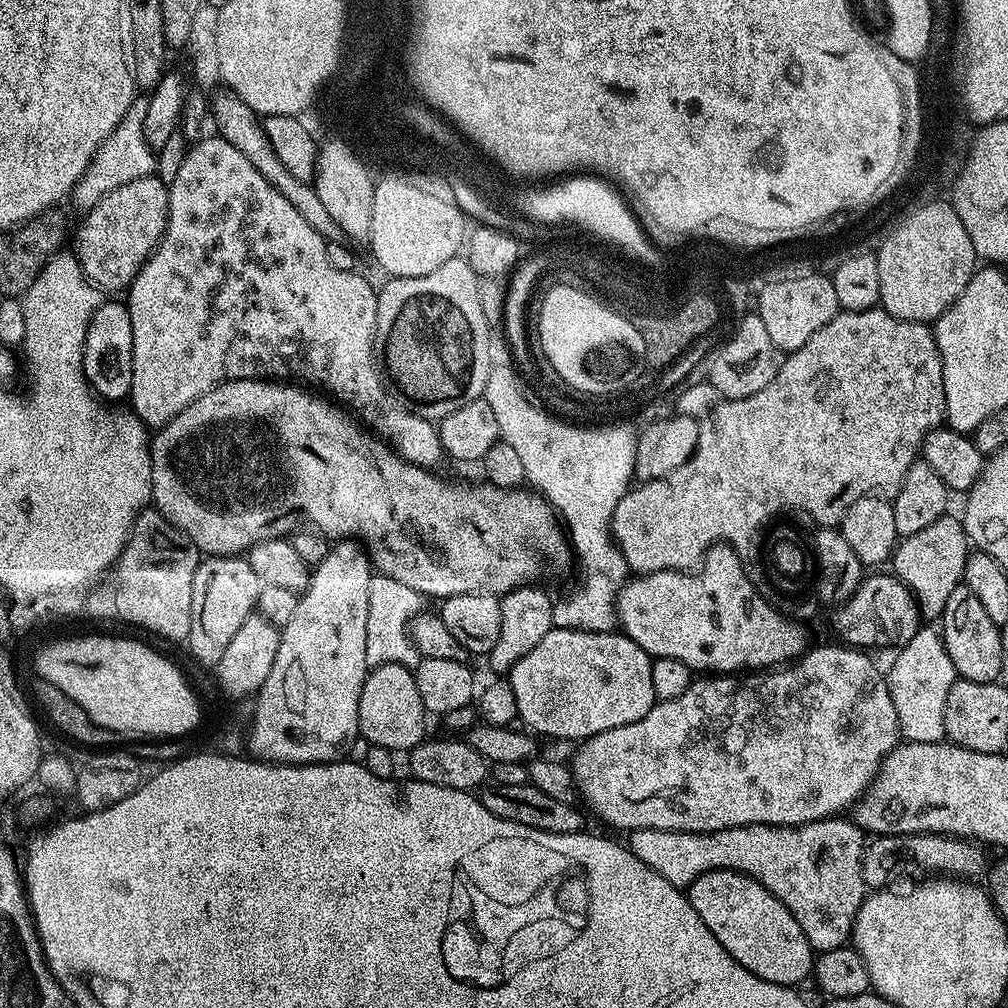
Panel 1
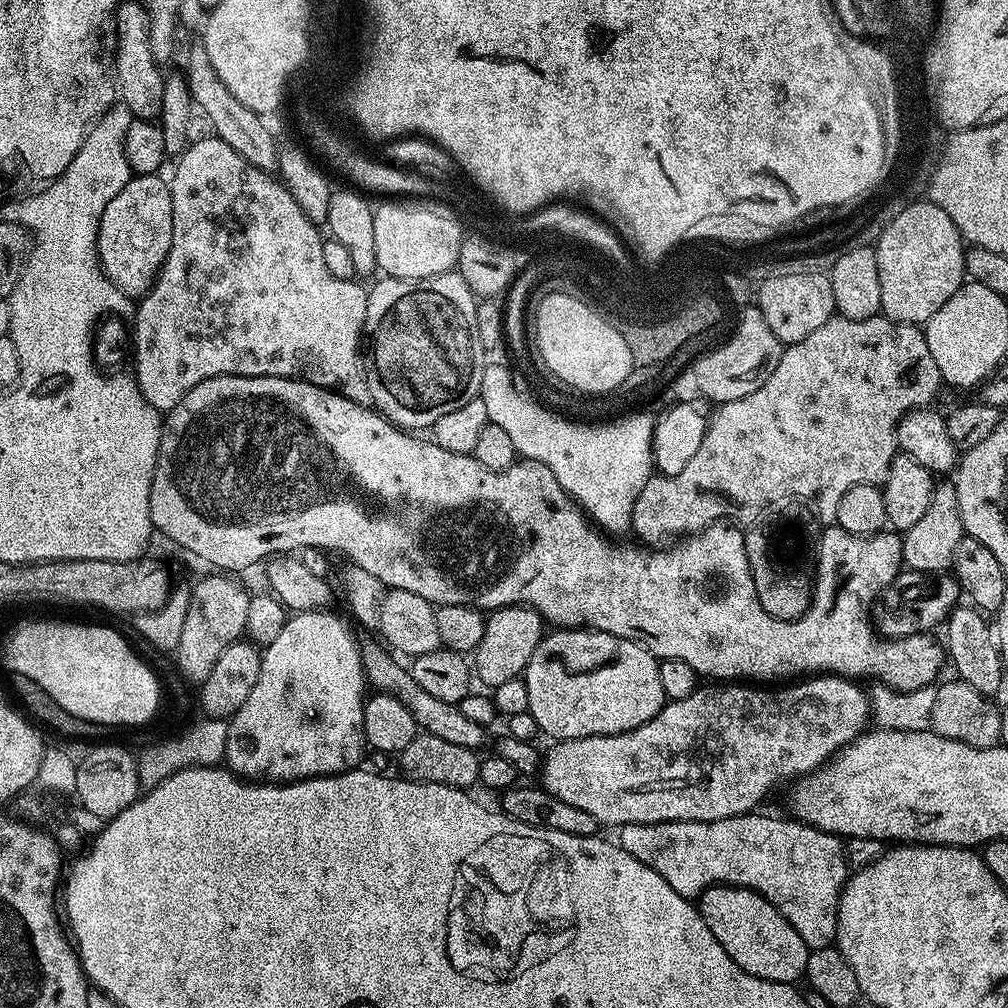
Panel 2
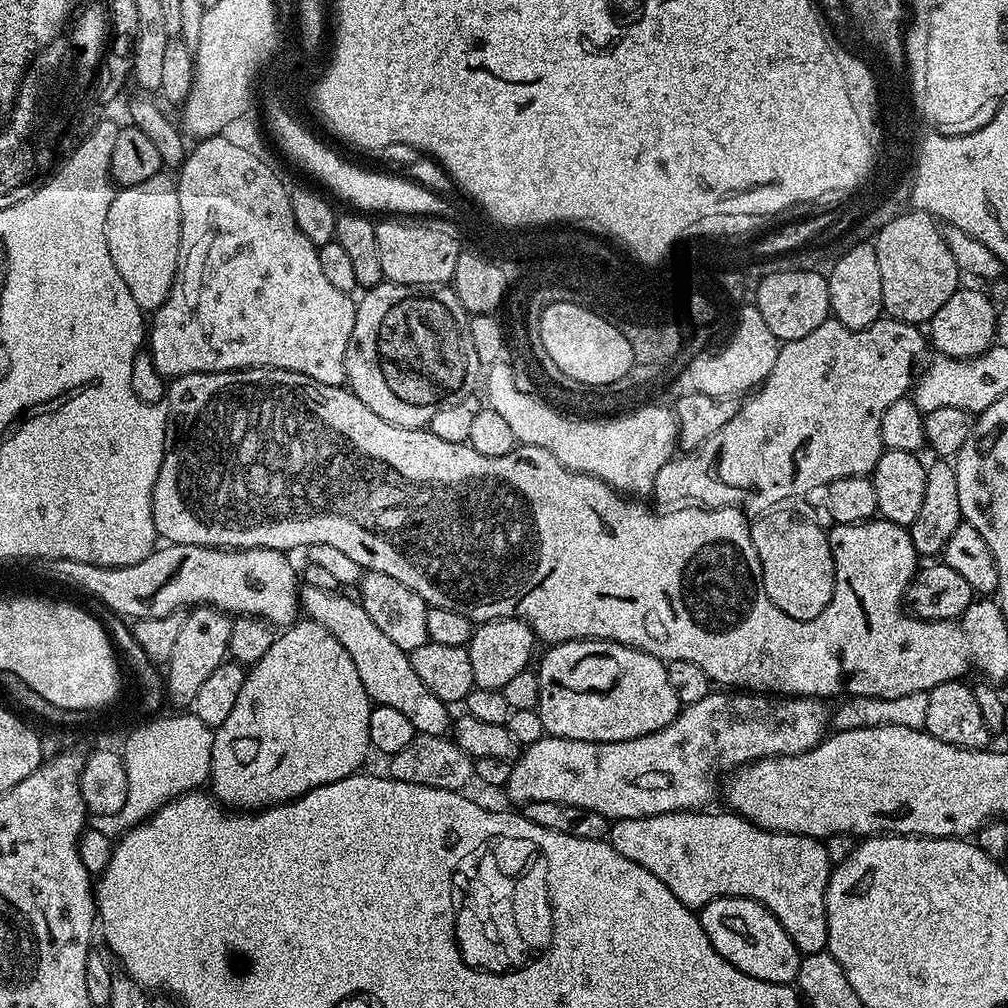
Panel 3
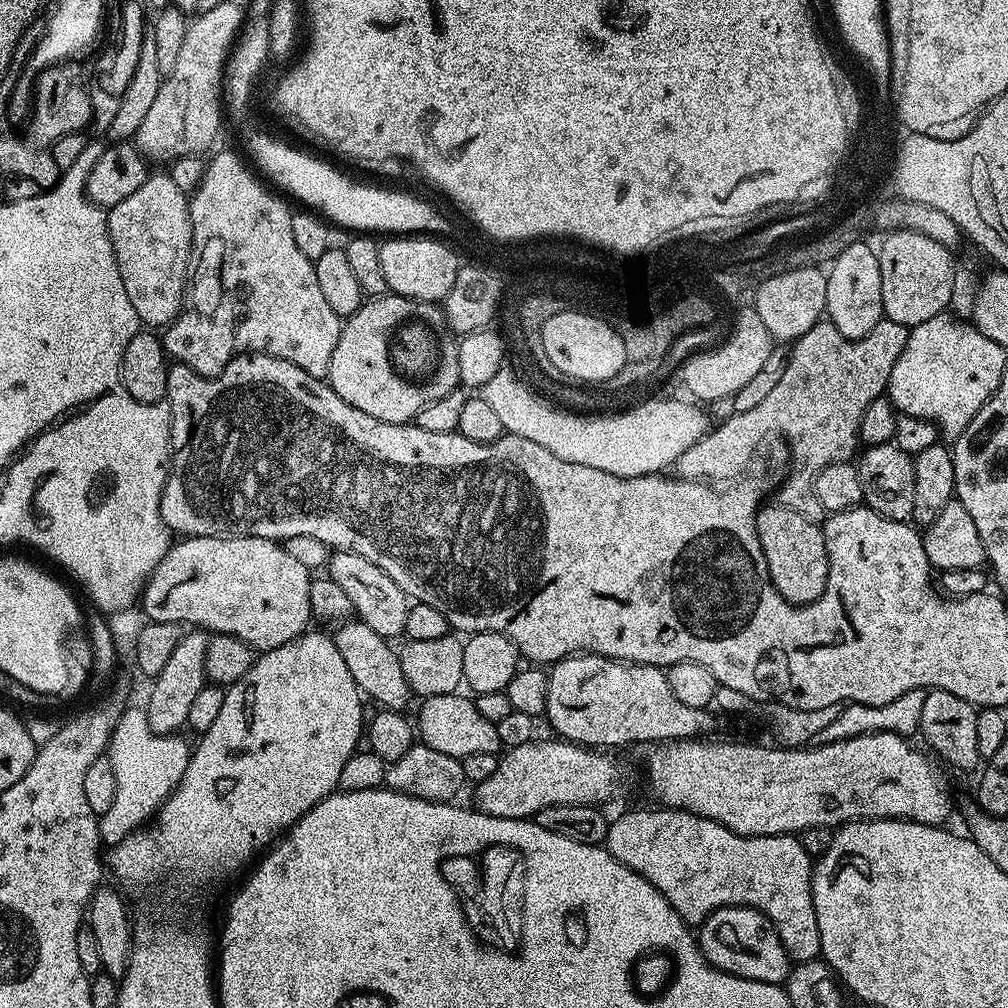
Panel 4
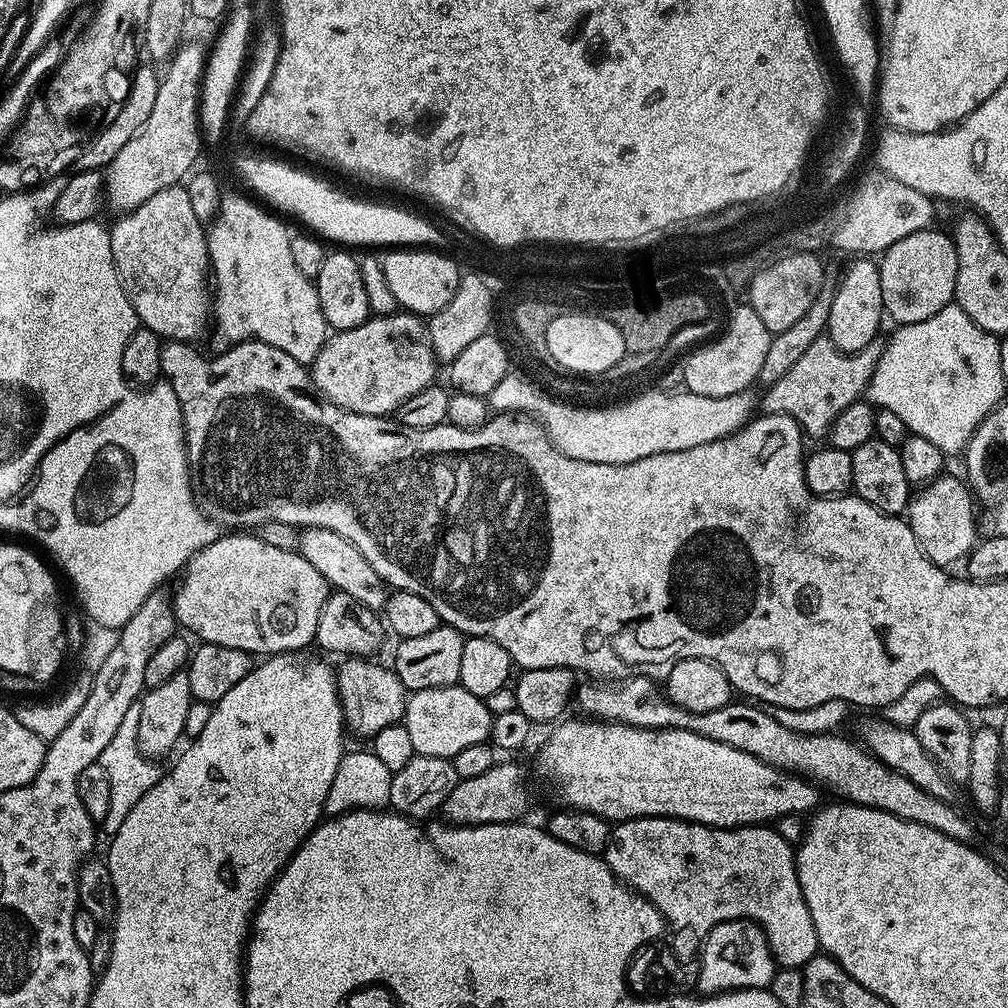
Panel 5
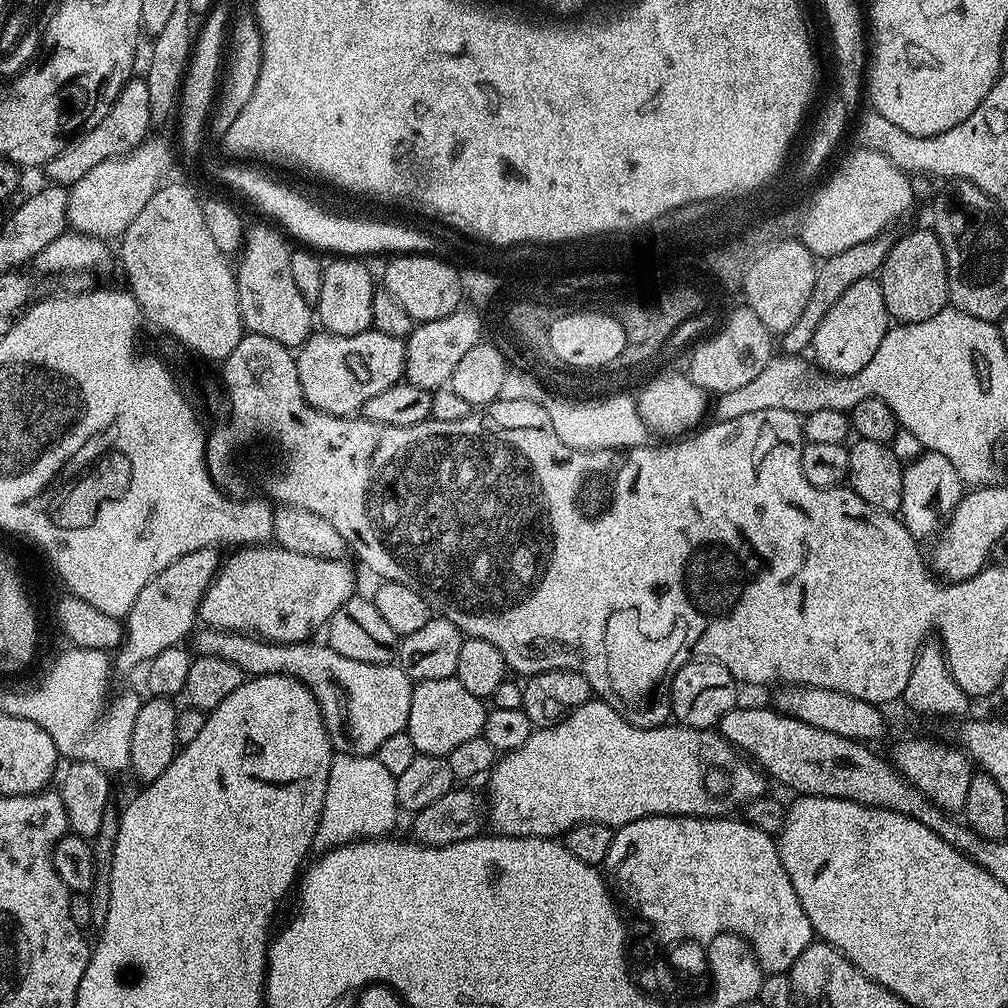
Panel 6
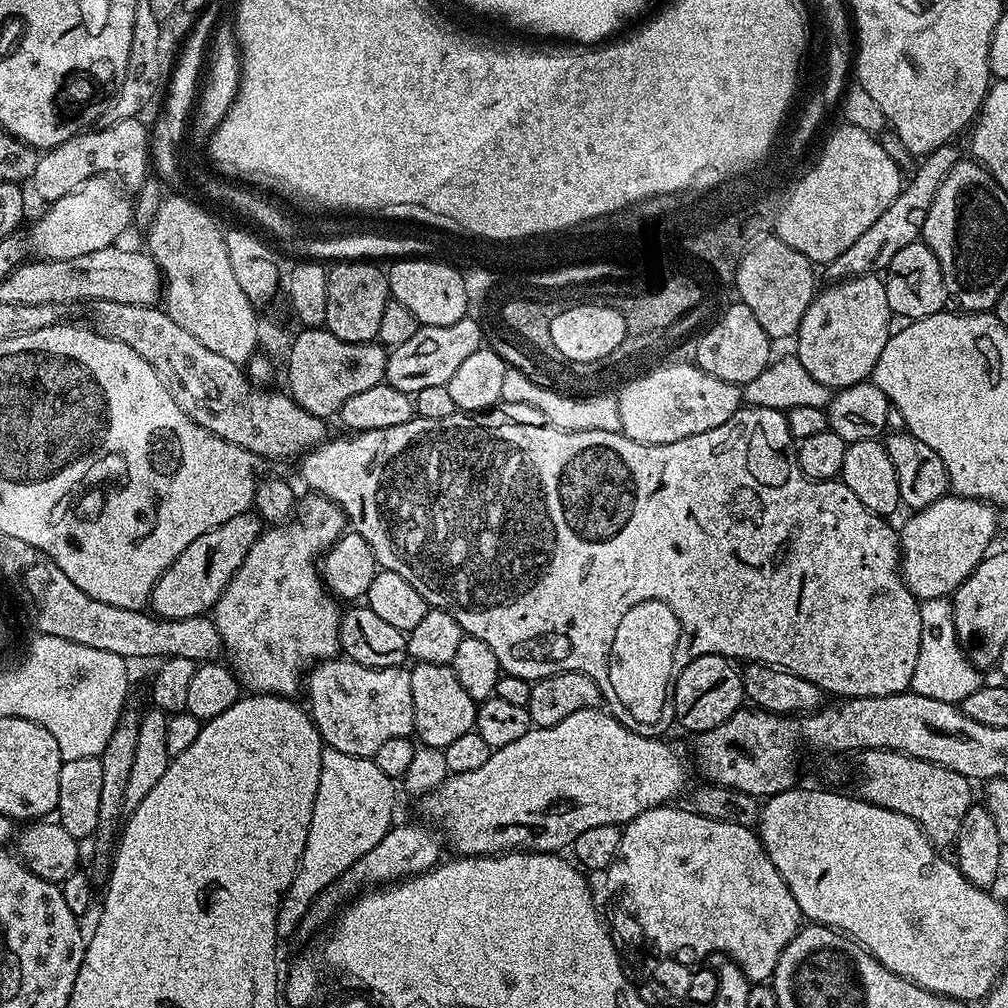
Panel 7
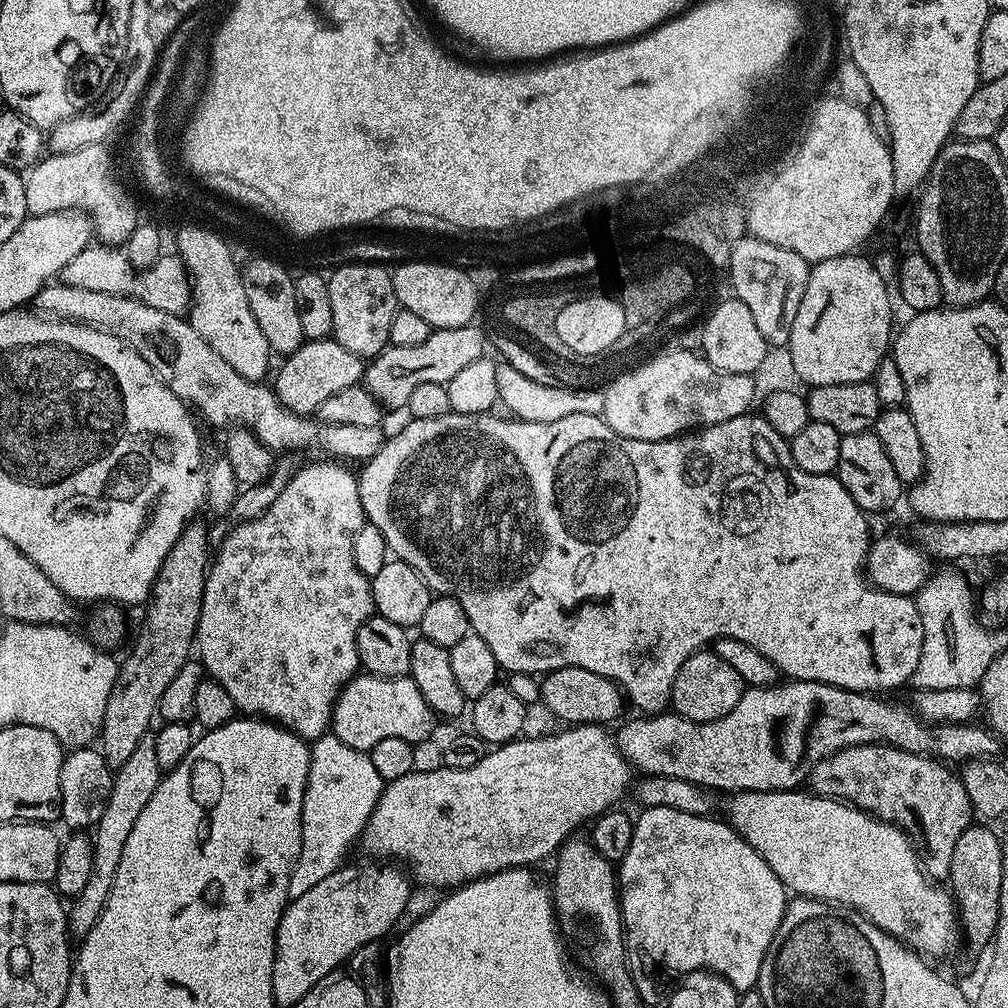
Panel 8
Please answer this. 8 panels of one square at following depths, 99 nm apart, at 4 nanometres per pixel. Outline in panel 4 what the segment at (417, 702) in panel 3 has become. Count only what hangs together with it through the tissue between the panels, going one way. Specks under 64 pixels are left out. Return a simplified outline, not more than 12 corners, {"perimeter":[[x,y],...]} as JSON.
{"perimeter":[[358,618],[334,632],[338,654],[369,701],[407,709],[397,649]]}

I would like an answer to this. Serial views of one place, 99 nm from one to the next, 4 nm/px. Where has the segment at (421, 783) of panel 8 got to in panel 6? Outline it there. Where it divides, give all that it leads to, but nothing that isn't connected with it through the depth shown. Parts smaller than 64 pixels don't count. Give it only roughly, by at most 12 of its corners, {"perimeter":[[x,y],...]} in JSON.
{"perimeter":[[589,698],[487,777],[501,836],[724,818],[766,776],[723,736]]}

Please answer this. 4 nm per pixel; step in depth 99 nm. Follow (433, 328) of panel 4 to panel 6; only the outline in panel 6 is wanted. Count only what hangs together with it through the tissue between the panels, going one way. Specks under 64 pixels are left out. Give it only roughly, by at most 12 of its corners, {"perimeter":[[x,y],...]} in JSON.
{"perimeter":[[313,331],[295,353],[302,394],[359,413],[405,379],[405,341]]}

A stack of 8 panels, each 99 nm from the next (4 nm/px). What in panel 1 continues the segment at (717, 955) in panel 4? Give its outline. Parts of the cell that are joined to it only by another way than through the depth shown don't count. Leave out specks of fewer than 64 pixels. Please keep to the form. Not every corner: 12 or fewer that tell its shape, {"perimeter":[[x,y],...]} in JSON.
{"perimeter":[[730,868],[686,889],[750,974],[800,986],[814,949],[794,914]]}

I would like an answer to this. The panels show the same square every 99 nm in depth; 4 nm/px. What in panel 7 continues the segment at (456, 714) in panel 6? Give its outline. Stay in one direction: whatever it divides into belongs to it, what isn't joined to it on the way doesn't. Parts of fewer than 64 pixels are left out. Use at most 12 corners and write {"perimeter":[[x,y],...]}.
{"perimeter":[[413,663],[415,739],[445,748],[477,701],[446,664]]}

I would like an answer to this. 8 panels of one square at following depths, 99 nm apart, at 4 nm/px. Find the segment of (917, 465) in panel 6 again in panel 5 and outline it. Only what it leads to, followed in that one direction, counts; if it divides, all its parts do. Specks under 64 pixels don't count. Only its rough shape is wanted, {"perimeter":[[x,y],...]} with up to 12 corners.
{"perimeter":[[941,474],[909,499],[918,546],[943,569],[978,543],[974,496]]}

